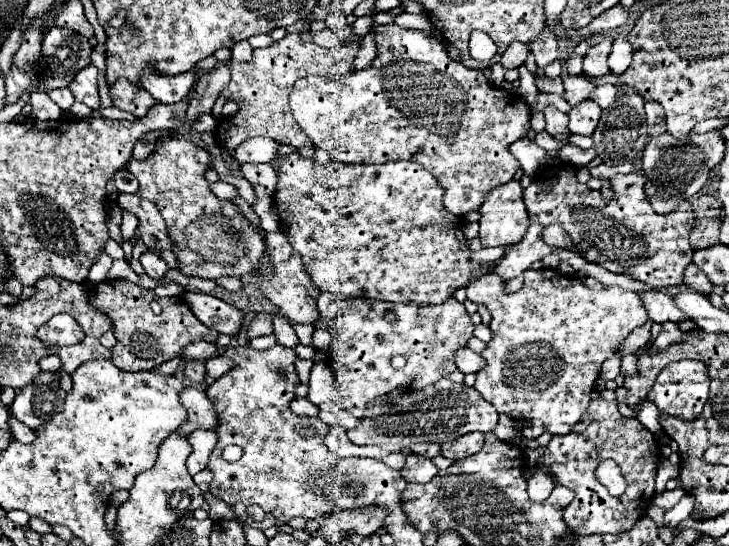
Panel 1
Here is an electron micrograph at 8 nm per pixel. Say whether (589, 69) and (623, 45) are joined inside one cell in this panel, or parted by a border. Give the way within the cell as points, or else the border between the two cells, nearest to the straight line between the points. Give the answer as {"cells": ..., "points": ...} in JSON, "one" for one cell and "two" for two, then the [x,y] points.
{"cells":"two","points":[[610,72],[608,66],[608,58],[611,54],[614,40]]}

